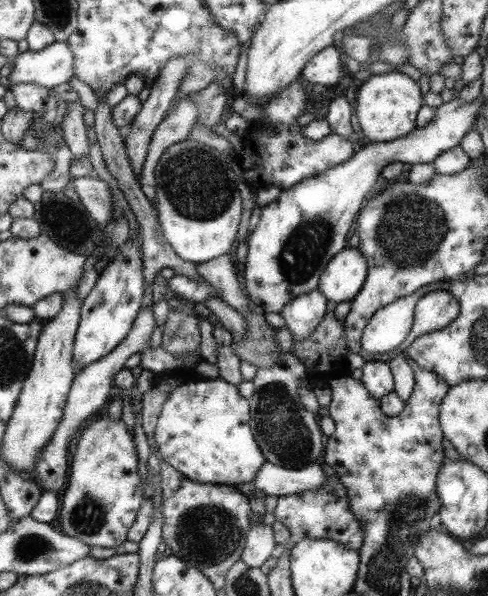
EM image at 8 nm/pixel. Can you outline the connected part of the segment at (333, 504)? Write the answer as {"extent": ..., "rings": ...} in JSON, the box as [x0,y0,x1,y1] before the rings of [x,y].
{"extent":[274,474,364,551],"rings":[[[333,474],[326,475],[326,481],[327,485],[319,491],[280,497],[274,510],[275,519],[283,523],[293,537],[299,537],[299,539],[326,537],[338,541],[345,546],[345,549],[358,551],[364,544],[364,529],[360,521],[350,512],[345,487]]]}

